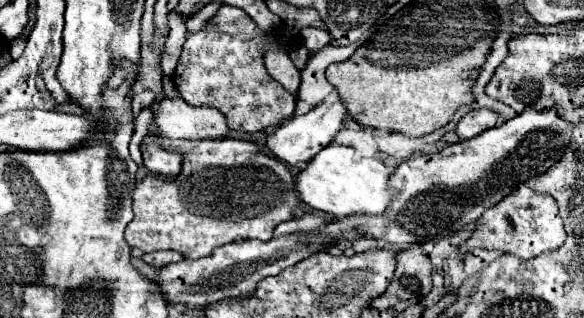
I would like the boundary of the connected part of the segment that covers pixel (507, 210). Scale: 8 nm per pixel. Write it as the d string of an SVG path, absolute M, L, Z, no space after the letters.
M524 185L516 187L500 203L484 209L482 217L470 223L468 229L472 229L472 235L464 243L460 243L458 247L460 253L468 253L470 249L482 247L482 249L498 249L502 253L510 253L520 259L530 259L540 253L554 251L562 247L562 243L566 241L564 223L558 215L558 205L554 197L546 193L528 191Z

